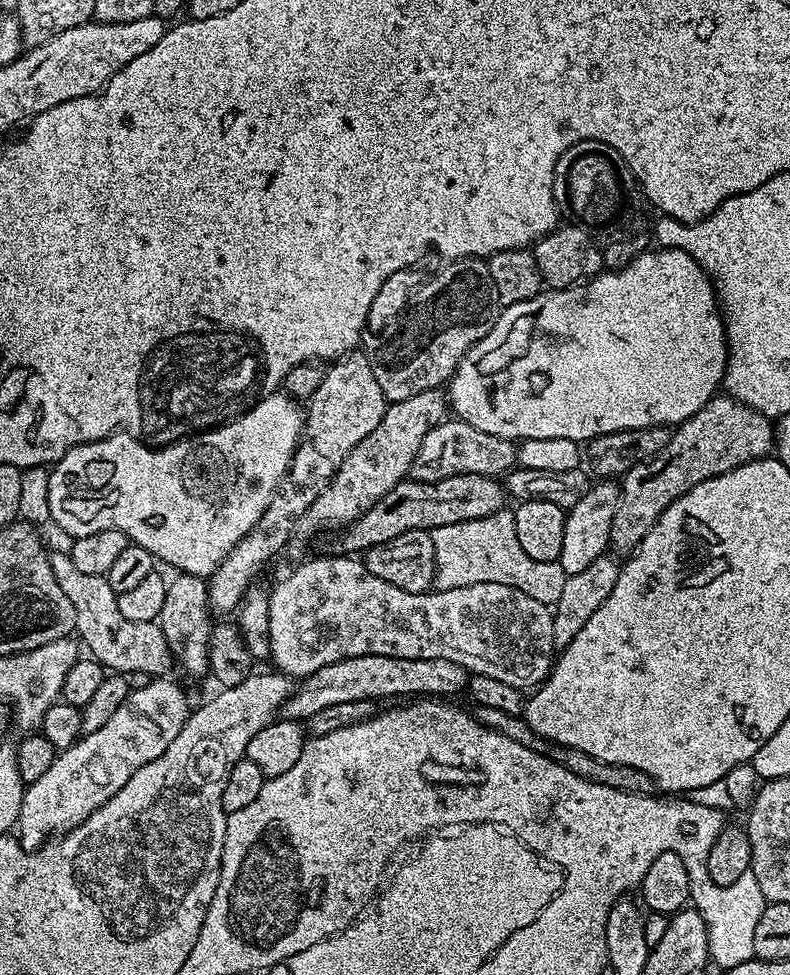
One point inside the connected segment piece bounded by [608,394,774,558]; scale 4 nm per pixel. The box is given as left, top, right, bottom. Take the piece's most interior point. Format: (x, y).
(725, 434)

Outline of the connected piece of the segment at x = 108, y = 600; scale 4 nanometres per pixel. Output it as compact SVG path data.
M53 551L50 559L54 578L58 586L62 586L62 594L66 594L66 598L70 598L70 603L74 605L75 635L79 637L87 651L88 648L92 651L89 652L91 659L97 660L105 670L112 674L145 672L150 678L155 677L157 675L156 640L158 644L160 636L159 623L155 620L130 622L122 618L122 610L118 610L116 605L118 593L110 590L107 576L95 576L77 570L67 551Z

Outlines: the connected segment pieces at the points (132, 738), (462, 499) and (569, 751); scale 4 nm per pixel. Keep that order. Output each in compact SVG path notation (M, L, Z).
M152 678L146 686L132 688L106 726L81 735L74 746L57 755L38 782L25 787L18 821L18 839L24 848L35 850L51 832L63 834L79 826L90 813L118 794L139 768L154 762L178 738L178 730L182 730L190 715L188 700L174 681L160 679Z
M454 474L438 482L424 482L405 478L394 486L370 510L366 510L339 533L335 551L340 554L363 554L369 548L406 530L427 532L438 526L454 526L454 522L470 522L501 511L505 507L506 488L497 477L482 474Z
M481 704L475 705L474 715L477 722L485 724L490 730L498 730L498 734L506 734L506 738L511 738L513 742L522 742L522 746L526 746L530 750L546 753L554 762L566 766L566 770L570 770L570 774L578 774L578 778L586 778L586 782L594 782L598 786L610 786L614 790L623 792L637 792L642 796L647 796L653 791L652 779L646 774L642 774L642 770L634 770L634 766L618 766L610 762L602 762L598 758L586 754L586 750L569 748L565 743L549 743L544 737L534 734L534 730L530 730L523 715L506 714L506 710L493 710L491 706L482 706Z

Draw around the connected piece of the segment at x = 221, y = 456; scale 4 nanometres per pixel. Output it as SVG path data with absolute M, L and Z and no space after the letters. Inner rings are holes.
M277 390L272 395L265 396L263 400L258 401L249 412L244 413L239 419L231 420L229 424L222 424L218 428L210 428L205 433L193 434L174 444L163 445L159 450L147 448L141 441L135 440L133 436L127 434L113 434L98 442L80 444L51 465L48 474L50 478L51 523L57 524L68 535L68 538L98 534L98 530L122 530L122 534L126 534L131 543L150 550L152 557L157 561L165 560L170 567L176 568L172 570L177 573L185 572L191 576L207 578L222 562L222 558L226 558L226 554L230 554L233 544L238 543L255 526L258 518L262 518L270 498L279 488L280 482L288 473L289 468L292 467L292 455L296 452L297 444L300 443L300 434L305 422L301 405L299 408L296 404L299 403L293 397Z

